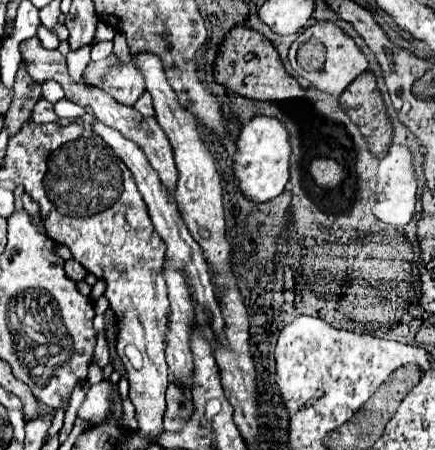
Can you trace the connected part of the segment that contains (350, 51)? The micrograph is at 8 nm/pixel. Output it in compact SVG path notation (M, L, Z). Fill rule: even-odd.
M317 23L317 25L305 29L305 31L297 37L297 41L291 45L291 49L289 49L289 61L291 61L291 67L293 67L301 77L305 77L315 89L325 91L325 93L329 93L329 95L341 95L341 93L345 91L345 87L347 87L353 79L357 79L363 71L367 71L367 59L365 59L365 55L357 49L355 41L353 41L351 37L347 37L335 23ZM311 37L319 39L319 41L325 45L325 51L327 51L325 67L323 67L321 71L315 71L315 73L309 73L309 71L301 69L301 67L297 65L297 59L295 59L297 47L299 47L303 41L311 39Z

